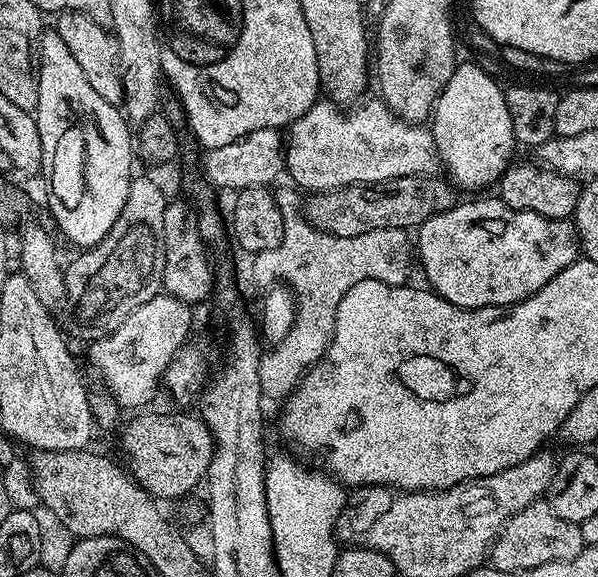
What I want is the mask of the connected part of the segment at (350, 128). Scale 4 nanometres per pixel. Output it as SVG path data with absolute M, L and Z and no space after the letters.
M373 99L359 103L355 107L359 108L350 113L333 102L316 102L299 120L289 125L288 139L284 144L284 168L299 189L307 188L310 194L333 192L335 188L346 188L349 184L379 184L382 180L401 176L424 176L433 173L434 167L439 167L433 131L422 124L410 124L400 119L381 99Z

